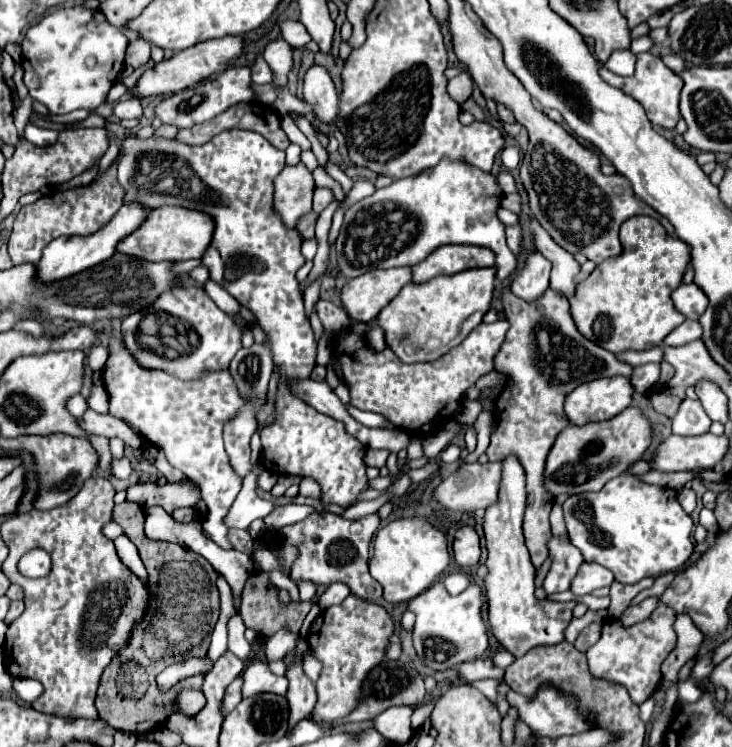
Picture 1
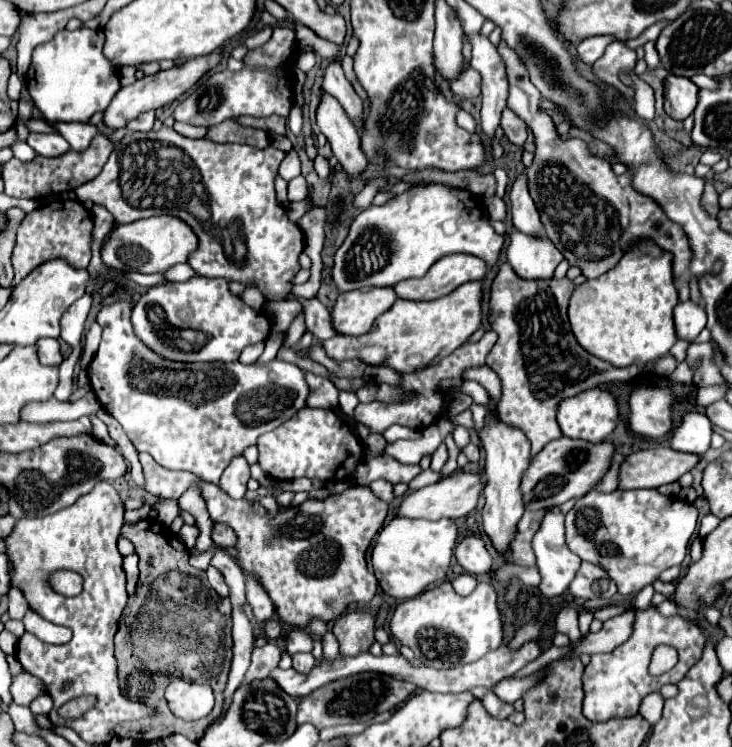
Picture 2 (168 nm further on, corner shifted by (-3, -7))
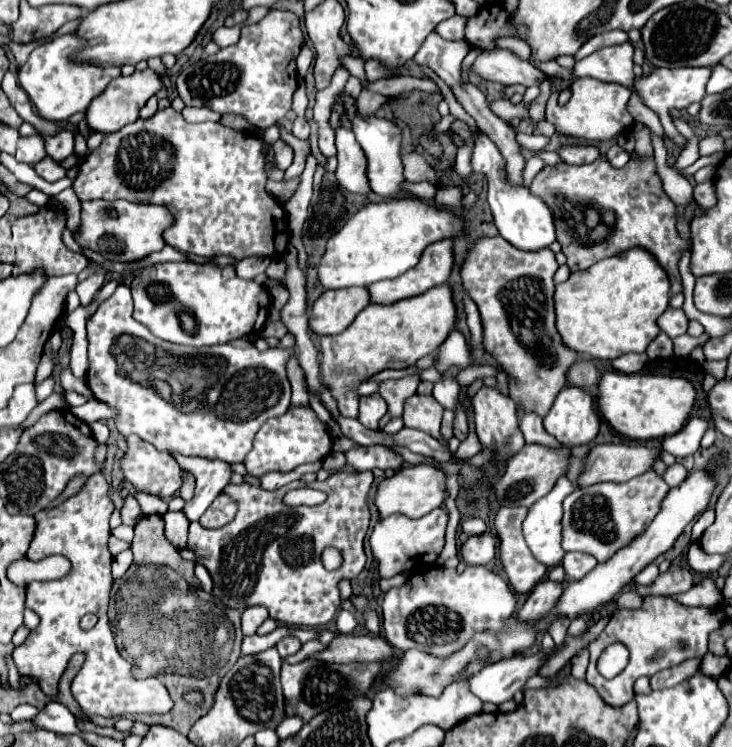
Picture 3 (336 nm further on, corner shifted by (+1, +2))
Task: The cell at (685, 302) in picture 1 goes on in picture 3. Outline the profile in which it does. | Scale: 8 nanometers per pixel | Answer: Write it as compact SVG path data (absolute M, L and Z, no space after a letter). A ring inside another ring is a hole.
M667 309L659 319L657 319L657 325L661 327L661 331L665 331L671 339L687 333L687 325L689 325L689 319L687 315L683 313L683 309Z

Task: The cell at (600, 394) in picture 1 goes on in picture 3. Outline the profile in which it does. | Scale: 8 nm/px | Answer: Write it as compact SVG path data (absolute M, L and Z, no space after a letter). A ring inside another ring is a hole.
M565 387L557 393L553 407L543 417L543 427L561 445L589 445L599 433L595 401L579 387Z

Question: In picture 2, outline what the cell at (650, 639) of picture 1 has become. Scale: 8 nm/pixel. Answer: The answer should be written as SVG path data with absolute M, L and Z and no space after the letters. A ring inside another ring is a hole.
M657 608L639 610L639 618L635 624L633 636L625 644L617 646L611 654L609 652L607 654L593 654L591 662L585 666L583 716L591 722L635 716L647 694L659 692L659 688L663 684L677 684L687 674L687 670L701 658L703 646L705 646L705 638L701 634L701 630L697 626L693 626L691 622L683 620L681 616L663 618L657 612ZM661 644L673 646L679 654L679 662L669 672L665 672L661 676L651 676L649 674L651 654Z

